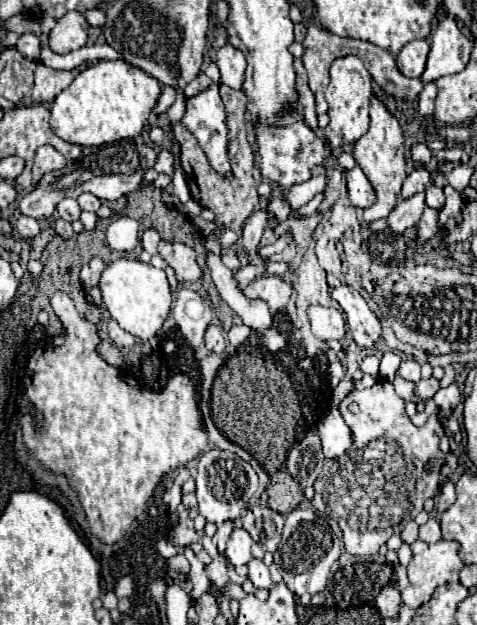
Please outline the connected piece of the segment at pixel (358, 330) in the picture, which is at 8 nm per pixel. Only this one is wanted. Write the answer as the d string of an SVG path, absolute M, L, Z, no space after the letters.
M349 286L333 288L331 296L345 312L347 330L353 336L355 344L359 348L373 348L381 338L381 322L369 308L365 298L361 298L361 294Z

